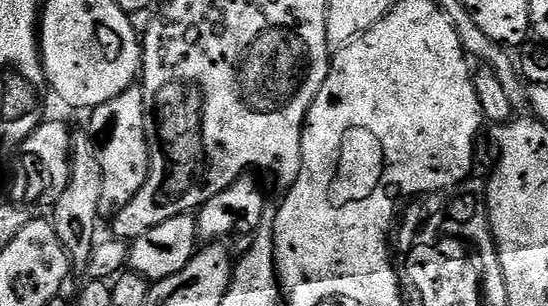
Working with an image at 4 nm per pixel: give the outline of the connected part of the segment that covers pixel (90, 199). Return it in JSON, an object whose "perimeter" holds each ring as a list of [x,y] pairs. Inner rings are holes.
{"perimeter":[[[76,131],[71,144],[71,177],[65,186],[65,190],[61,195],[54,197],[55,213],[49,216],[52,226],[57,230],[57,238],[61,242],[63,249],[67,251],[67,257],[71,260],[71,267],[75,270],[86,270],[89,266],[89,258],[93,254],[97,243],[97,235],[95,231],[99,228],[99,219],[101,213],[101,182],[103,175],[101,174],[101,162],[99,161],[99,150],[94,139],[91,140],[85,133]]]}

